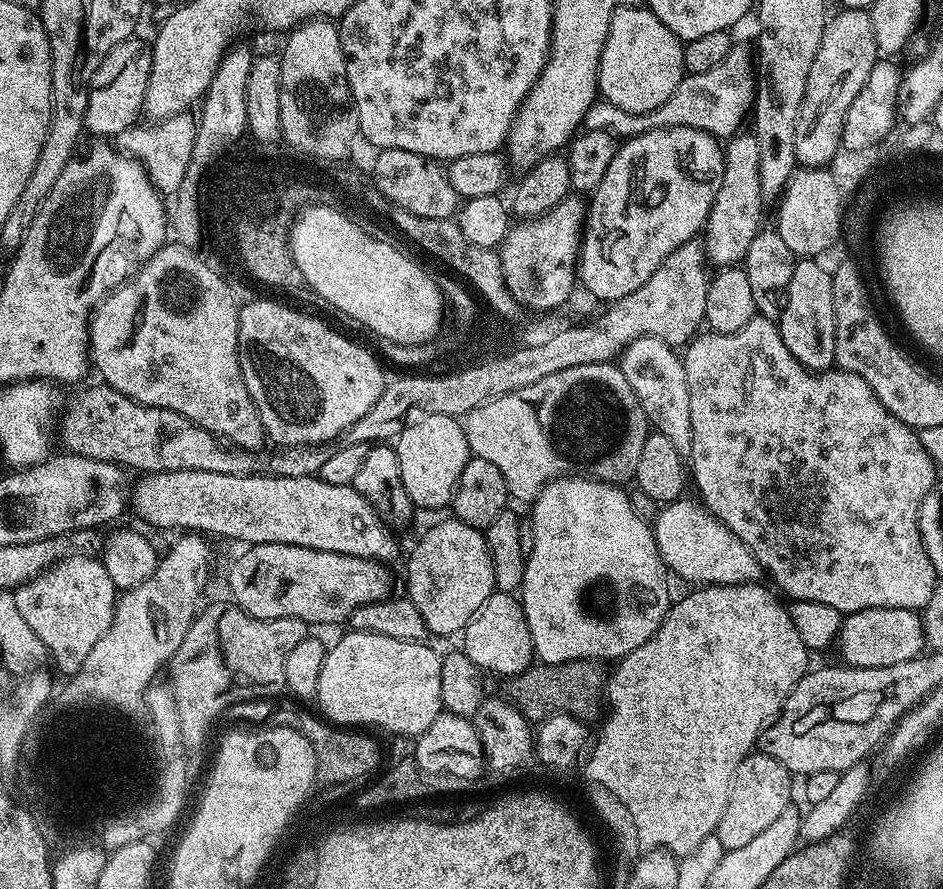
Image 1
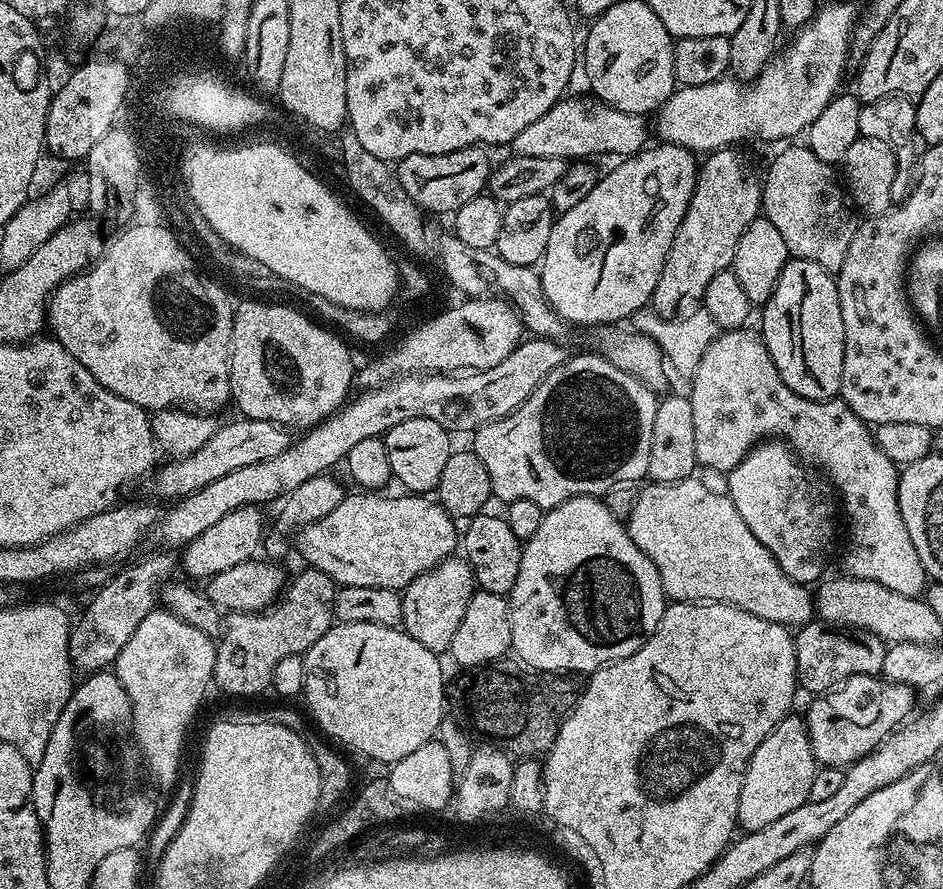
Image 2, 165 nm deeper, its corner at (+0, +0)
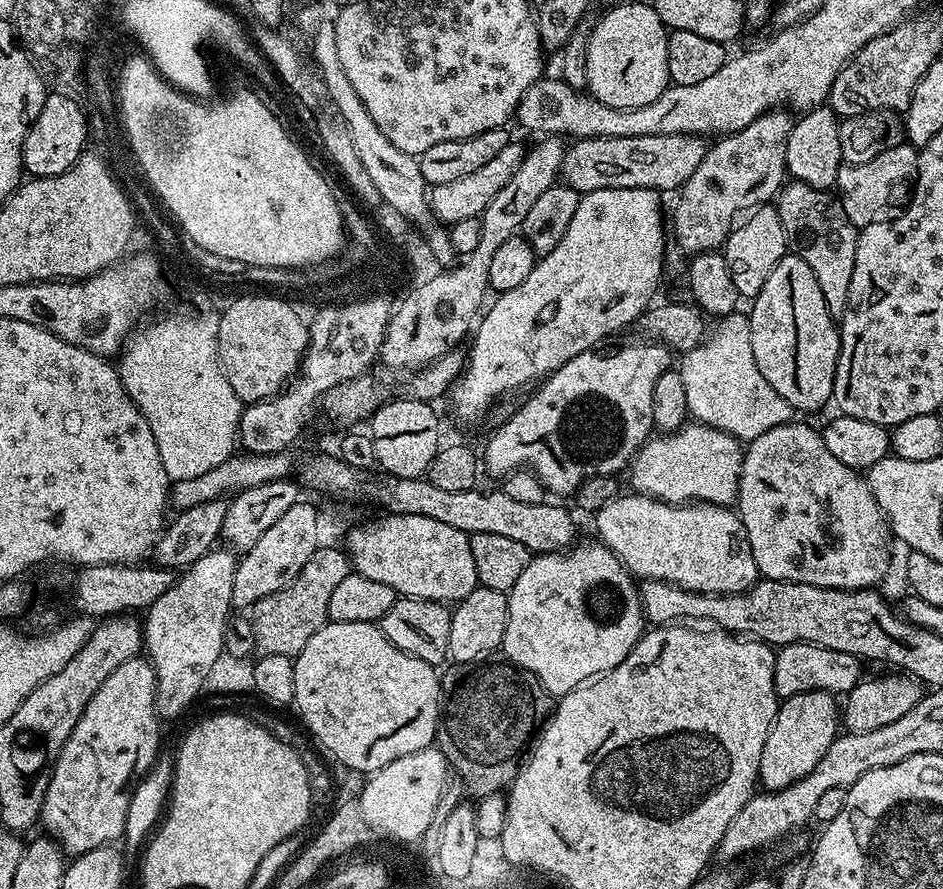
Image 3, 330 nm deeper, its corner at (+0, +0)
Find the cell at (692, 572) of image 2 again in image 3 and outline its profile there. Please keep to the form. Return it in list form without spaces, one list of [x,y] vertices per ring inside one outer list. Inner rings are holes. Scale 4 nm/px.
[[[621,494],[606,502],[594,513],[599,543],[605,544],[632,573],[645,580],[661,580],[684,588],[687,592],[706,592],[709,596],[725,596],[744,592],[761,579],[754,554],[748,545],[748,535],[739,515],[731,507],[699,502],[667,504],[643,494]]]

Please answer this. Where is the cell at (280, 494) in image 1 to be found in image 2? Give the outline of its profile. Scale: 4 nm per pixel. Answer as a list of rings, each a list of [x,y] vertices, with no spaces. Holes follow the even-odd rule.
[[[356,490],[356,493],[345,495],[344,500],[338,506],[334,506],[334,510],[330,510],[330,514],[326,514],[326,518],[318,518],[312,524],[303,525],[299,529],[300,537],[296,540],[296,548],[300,551],[303,562],[309,568],[317,568],[322,570],[322,574],[326,574],[337,586],[378,586],[379,588],[395,588],[403,590],[410,582],[414,582],[414,578],[418,578],[418,574],[422,574],[426,570],[430,570],[436,564],[453,555],[458,548],[458,528],[456,532],[457,521],[441,506],[440,501],[428,494],[400,494],[404,496],[384,496],[388,494],[377,494],[372,490]]]

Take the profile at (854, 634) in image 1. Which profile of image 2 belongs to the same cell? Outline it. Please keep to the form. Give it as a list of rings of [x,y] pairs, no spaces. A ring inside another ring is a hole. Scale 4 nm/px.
[[[820,622],[805,624],[794,636],[796,642],[796,682],[801,689],[811,694],[823,694],[846,678],[866,674],[875,676],[883,673],[885,641],[868,632],[849,634],[844,630],[826,630]]]

